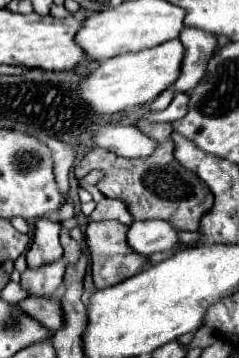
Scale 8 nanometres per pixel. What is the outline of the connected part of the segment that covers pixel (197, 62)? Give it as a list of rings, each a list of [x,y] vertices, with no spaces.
[[[185,28],[179,36],[179,40],[185,46],[185,56],[181,62],[181,74],[173,86],[179,92],[189,92],[205,76],[207,60],[215,52],[217,38],[209,32],[197,30],[197,28]]]

